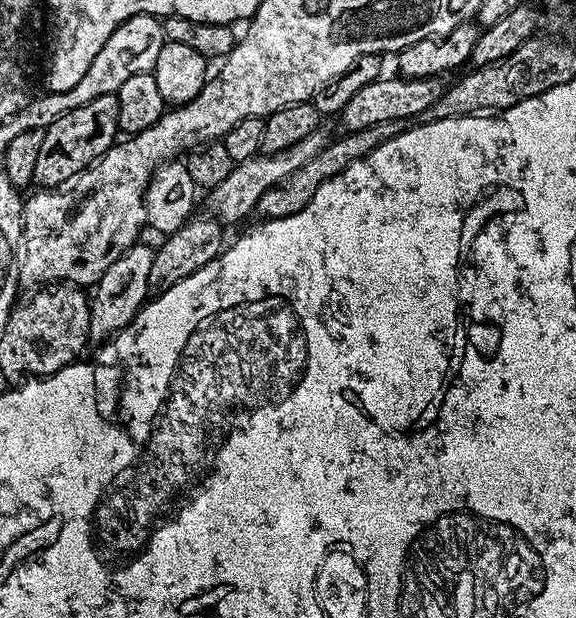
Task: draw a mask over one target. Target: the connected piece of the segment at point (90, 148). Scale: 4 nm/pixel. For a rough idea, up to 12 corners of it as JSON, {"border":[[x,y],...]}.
{"border":[[115,94],[43,131],[35,183],[58,189],[119,134]]}

